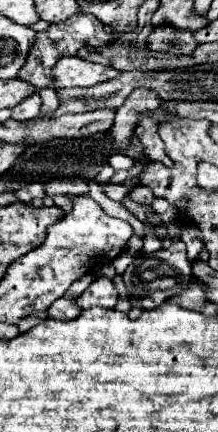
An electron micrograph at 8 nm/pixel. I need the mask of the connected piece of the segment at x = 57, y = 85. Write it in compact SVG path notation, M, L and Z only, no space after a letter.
M61 57L53 67L53 89L69 89L69 87L91 87L101 81L109 81L117 77L119 71L113 67L97 65L83 61L79 57Z

